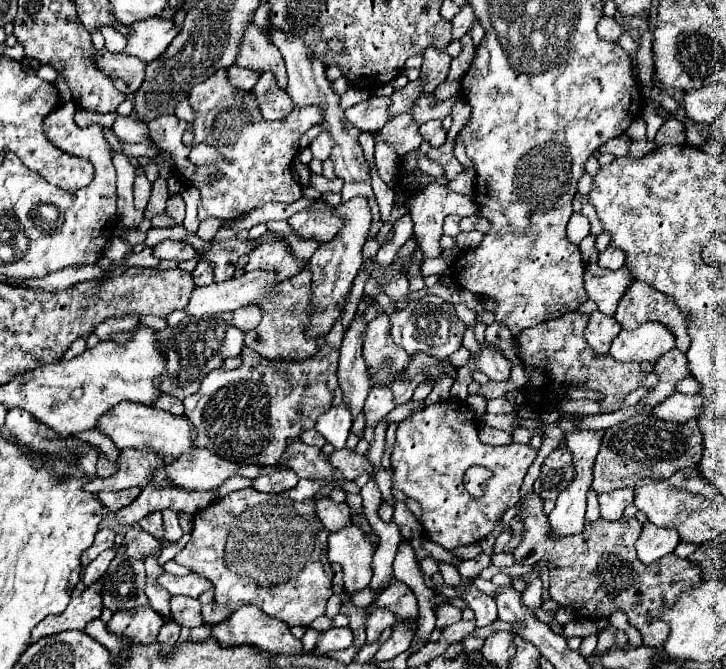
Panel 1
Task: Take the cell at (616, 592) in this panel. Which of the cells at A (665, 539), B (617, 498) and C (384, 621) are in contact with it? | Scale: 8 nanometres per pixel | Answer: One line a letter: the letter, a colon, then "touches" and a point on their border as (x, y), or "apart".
A: touches (638, 556)
B: touches (611, 520)
C: apart

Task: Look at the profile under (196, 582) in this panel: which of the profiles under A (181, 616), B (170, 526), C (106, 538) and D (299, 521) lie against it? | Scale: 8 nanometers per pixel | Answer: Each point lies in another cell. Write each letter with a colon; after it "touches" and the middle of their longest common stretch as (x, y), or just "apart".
A: touches (185, 595)
B: apart
C: apart
D: touches (204, 577)

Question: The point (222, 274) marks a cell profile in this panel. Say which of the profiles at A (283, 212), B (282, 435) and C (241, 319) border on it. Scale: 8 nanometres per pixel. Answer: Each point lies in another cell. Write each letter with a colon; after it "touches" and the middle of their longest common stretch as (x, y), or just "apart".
A: touches (223, 239)
B: apart
C: apart

